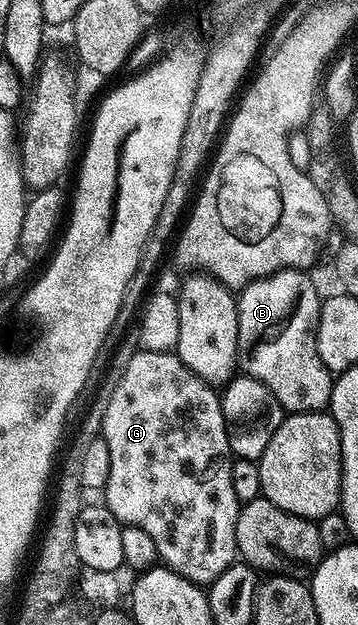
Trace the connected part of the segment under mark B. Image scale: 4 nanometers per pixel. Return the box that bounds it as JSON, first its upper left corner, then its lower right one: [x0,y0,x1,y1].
[237,270,335,414]

